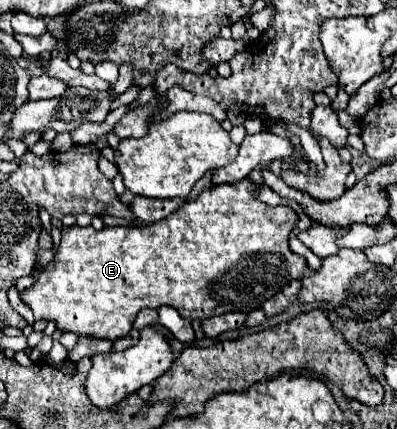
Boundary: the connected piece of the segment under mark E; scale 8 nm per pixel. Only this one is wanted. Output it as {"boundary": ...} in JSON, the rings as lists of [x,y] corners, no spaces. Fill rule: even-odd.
{"boundary":[[[248,180],[218,184],[214,190],[206,190],[196,200],[182,204],[168,218],[148,226],[102,230],[94,230],[92,226],[64,226],[54,260],[40,270],[40,278],[32,288],[20,292],[20,298],[32,308],[36,320],[54,320],[60,330],[108,340],[126,336],[142,308],[172,306],[186,320],[202,320],[234,310],[256,310],[264,300],[308,272],[306,258],[294,254],[288,244],[298,214],[290,206],[268,206],[260,202],[258,190],[258,184],[250,184]]]}

